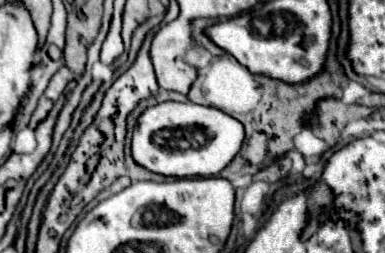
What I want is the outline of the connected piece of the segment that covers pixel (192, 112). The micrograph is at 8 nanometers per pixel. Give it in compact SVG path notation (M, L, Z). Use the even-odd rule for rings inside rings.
M162 102L146 108L140 116L132 138L132 156L140 166L164 176L212 176L228 166L238 154L242 140L242 122L220 112L218 108L194 102Z

